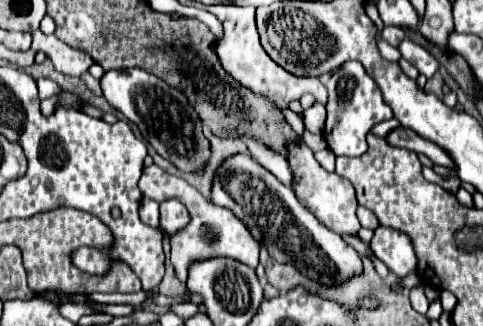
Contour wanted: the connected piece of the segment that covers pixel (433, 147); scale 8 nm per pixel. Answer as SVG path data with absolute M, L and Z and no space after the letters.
M402 125L396 127L396 129L392 129L392 131L386 135L386 141L388 141L390 145L402 147L402 149L410 149L410 151L414 151L414 153L418 153L418 155L424 153L426 157L432 159L434 165L448 165L448 167L454 165L452 159L450 159L450 155L448 155L446 151L442 151L436 143L420 137L418 133L414 133L412 129L406 129L406 127L402 127Z

